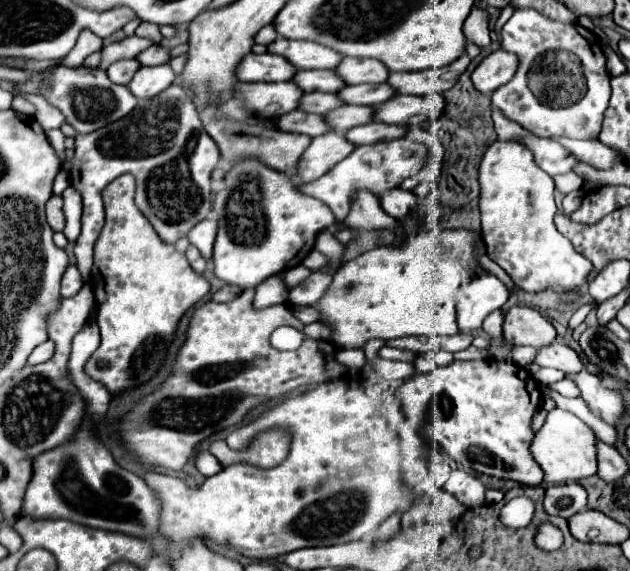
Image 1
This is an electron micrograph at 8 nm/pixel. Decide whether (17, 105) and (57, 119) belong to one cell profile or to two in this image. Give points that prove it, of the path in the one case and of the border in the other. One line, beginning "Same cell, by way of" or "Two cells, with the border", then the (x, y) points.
Two cells, with the border (22, 93), (23, 96), (28, 101), (30, 101), (32, 105), (34, 105), (34, 116)

